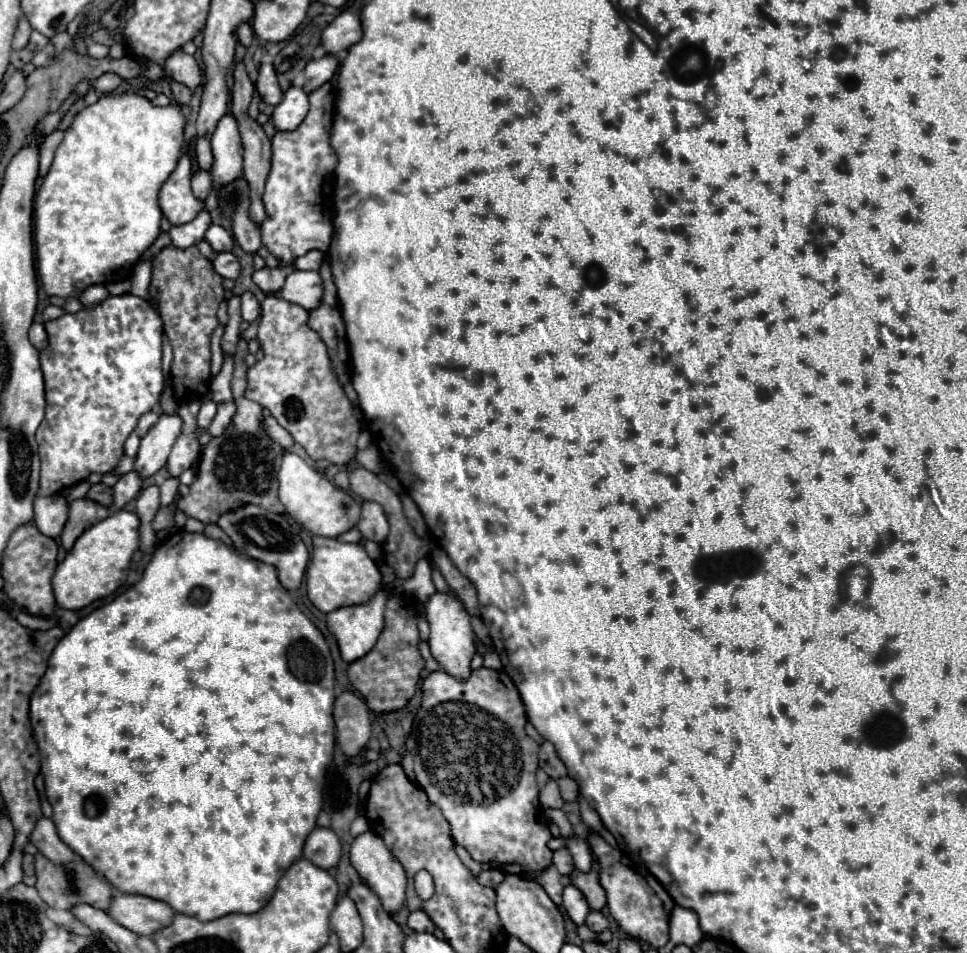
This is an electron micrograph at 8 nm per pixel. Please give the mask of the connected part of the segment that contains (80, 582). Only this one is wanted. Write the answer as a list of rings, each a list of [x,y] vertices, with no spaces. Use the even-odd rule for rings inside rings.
[[[120,510],[116,514],[110,514],[102,522],[88,528],[72,546],[72,550],[66,554],[62,564],[58,564],[56,574],[52,578],[54,596],[58,606],[68,610],[80,610],[94,600],[110,596],[120,584],[126,580],[126,570],[138,544],[140,544],[140,518],[136,512]]]

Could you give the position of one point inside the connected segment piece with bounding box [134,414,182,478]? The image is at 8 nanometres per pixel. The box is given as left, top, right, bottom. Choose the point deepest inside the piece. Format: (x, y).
(155, 446)

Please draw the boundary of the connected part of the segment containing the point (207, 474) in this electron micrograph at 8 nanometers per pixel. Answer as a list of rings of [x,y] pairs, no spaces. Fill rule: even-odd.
[[[240,340],[236,354],[234,354],[234,378],[232,378],[232,394],[234,394],[234,402],[238,410],[232,418],[232,424],[220,438],[210,440],[208,446],[202,450],[202,456],[198,462],[198,474],[196,474],[194,484],[190,486],[190,494],[178,500],[178,510],[182,510],[186,516],[200,520],[202,524],[212,524],[218,520],[222,512],[234,510],[242,504],[258,504],[262,508],[270,508],[270,512],[284,514],[284,508],[278,500],[280,464],[270,462],[272,458],[270,448],[268,448],[270,440],[264,444],[266,448],[262,448],[262,440],[266,440],[266,434],[262,430],[262,406],[244,396],[246,370],[248,370],[244,364],[246,354],[248,354],[246,342]]]

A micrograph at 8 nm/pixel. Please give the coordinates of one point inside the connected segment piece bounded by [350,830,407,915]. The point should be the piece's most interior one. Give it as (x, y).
(370, 857)

